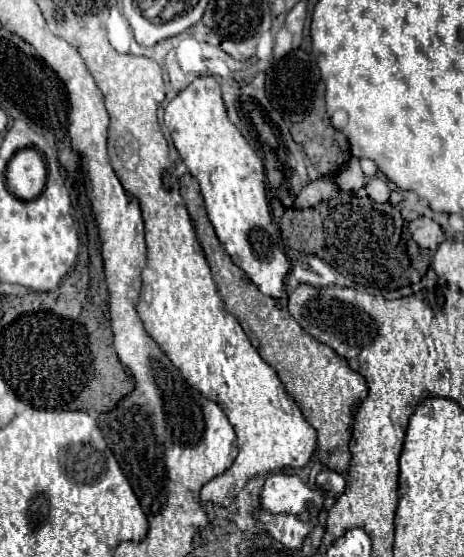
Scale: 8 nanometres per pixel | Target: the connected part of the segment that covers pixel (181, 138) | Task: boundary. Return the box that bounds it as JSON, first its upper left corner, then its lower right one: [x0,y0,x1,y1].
[165,77,289,299]

